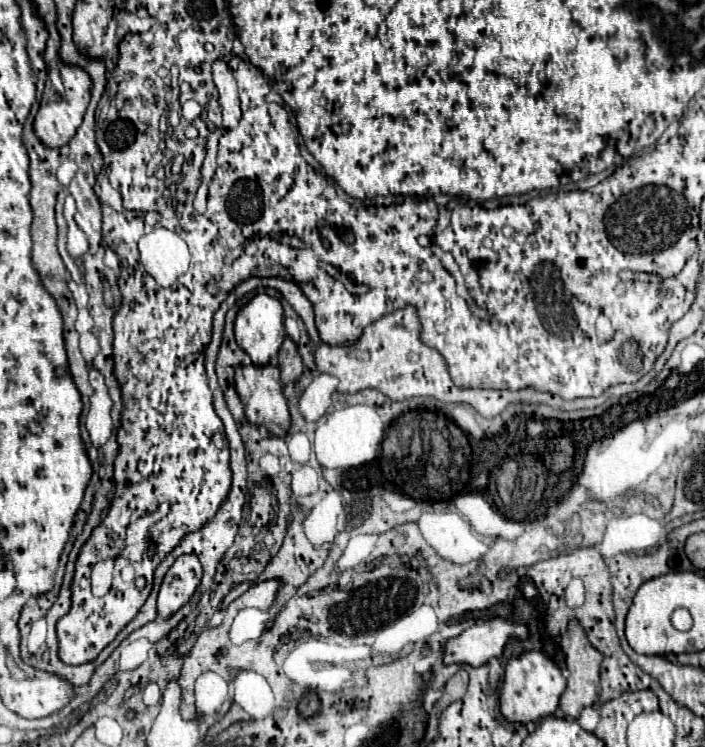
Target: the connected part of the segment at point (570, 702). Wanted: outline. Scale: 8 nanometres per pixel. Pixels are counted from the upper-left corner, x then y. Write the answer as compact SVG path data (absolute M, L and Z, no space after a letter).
M572 618L568 622L566 632L560 636L562 642L562 650L564 650L566 666L570 676L567 676L567 686L560 698L560 710L566 716L578 718L582 708L586 706L594 706L600 698L600 666L602 666L602 654L598 650L594 650L586 638L586 632L582 630L580 622L576 618Z

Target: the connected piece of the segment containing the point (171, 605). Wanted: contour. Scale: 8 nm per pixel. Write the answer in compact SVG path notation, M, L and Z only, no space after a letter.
M194 554L180 556L166 572L164 582L160 586L158 616L170 618L176 610L180 610L194 594L200 578L202 578L202 564L198 562L198 558L194 558Z

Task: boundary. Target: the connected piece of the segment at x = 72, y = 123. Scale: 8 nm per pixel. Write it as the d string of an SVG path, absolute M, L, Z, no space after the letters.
M60 60L58 66L60 66L62 82L64 82L64 92L62 92L62 96L52 92L52 86L48 82L44 96L42 96L42 102L40 102L40 110L38 110L36 120L34 120L36 136L50 148L58 148L58 146L64 146L70 142L70 138L76 134L78 126L82 124L86 106L90 102L90 92L92 92L92 78L84 68L66 64L64 60Z

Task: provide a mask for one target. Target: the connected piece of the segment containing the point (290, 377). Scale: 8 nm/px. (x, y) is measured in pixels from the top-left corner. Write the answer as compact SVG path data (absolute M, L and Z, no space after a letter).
M290 336L284 338L284 342L278 350L278 368L280 368L280 376L282 376L284 384L296 382L302 374L302 358Z

